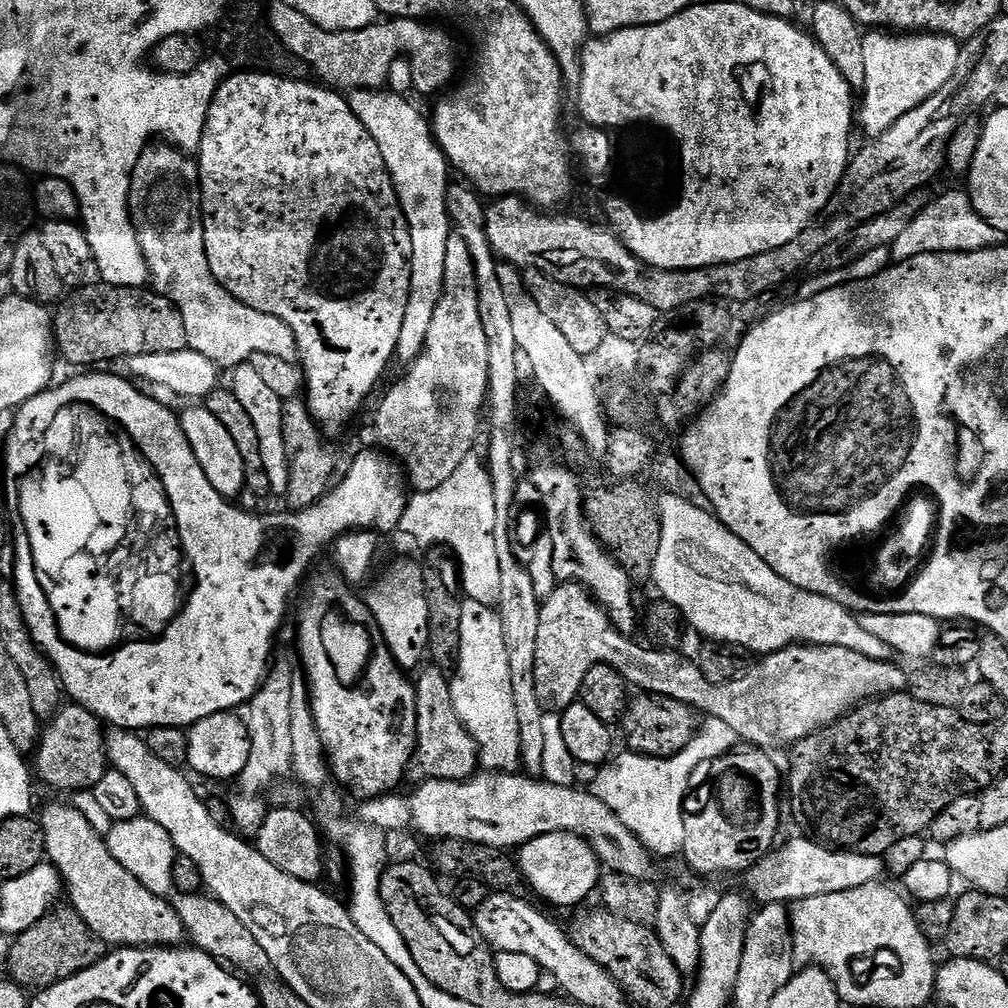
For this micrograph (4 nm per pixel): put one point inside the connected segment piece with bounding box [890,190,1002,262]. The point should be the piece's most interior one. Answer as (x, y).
(949, 224)

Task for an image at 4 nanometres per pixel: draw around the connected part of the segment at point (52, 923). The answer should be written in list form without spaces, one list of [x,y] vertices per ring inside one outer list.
[[[60,906],[12,940],[6,972],[25,990],[43,990],[66,978],[74,978],[74,974],[94,966],[105,954],[104,941],[94,934],[94,930],[90,930],[90,926],[86,926],[76,909]]]

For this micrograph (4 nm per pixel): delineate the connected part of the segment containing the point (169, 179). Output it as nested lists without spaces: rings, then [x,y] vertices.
[[[167,142],[157,145],[157,148],[145,147],[134,166],[132,186],[128,192],[129,215],[142,246],[142,254],[146,258],[151,287],[174,302],[182,314],[182,322],[186,322],[188,348],[214,362],[221,370],[231,370],[240,364],[247,364],[255,353],[274,354],[286,362],[299,361],[300,351],[294,330],[290,330],[282,318],[274,318],[274,314],[262,314],[262,310],[254,310],[238,302],[238,298],[231,296],[214,278],[204,249],[204,230],[198,207],[200,170],[197,161]]]

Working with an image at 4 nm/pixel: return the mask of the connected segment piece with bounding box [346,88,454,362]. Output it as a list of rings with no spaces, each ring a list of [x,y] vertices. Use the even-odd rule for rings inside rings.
[[[358,88],[347,93],[346,99],[352,112],[370,130],[370,138],[378,142],[386,170],[396,188],[396,196],[410,226],[412,243],[412,277],[410,294],[406,302],[406,318],[402,322],[402,334],[398,334],[395,359],[411,362],[424,351],[426,334],[430,330],[430,318],[434,306],[444,292],[446,268],[446,242],[453,235],[454,225],[448,219],[448,185],[450,165],[444,159],[444,151],[436,145],[431,123],[408,101],[409,97],[391,90]]]

